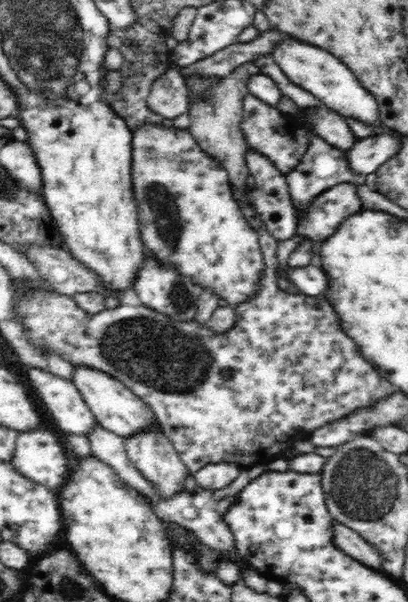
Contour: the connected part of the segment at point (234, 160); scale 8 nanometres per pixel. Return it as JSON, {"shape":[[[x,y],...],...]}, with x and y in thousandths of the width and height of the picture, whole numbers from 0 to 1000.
{"shape":[[[610,103],[588,108],[576,118],[534,131],[522,145],[517,164],[483,164],[463,171],[461,189],[466,191],[461,214],[490,248],[520,261],[549,284],[559,287],[559,299],[571,311],[583,312],[608,339],[603,321],[613,321],[605,311],[605,296],[613,291],[605,269],[600,269],[600,251],[605,251],[600,228],[591,216],[596,203],[596,168],[608,159],[605,131],[615,125],[635,123],[630,103]]]}

